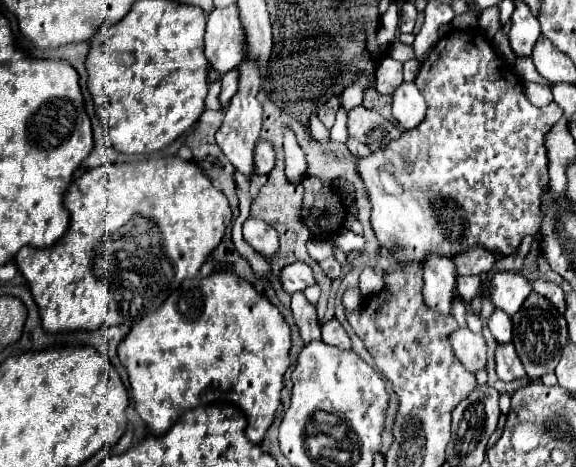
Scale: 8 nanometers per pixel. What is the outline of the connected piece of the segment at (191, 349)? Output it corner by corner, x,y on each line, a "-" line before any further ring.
221,270
209,276
185,280
179,290
175,290
175,294
171,294
171,298
167,298
159,310
155,310
155,314
149,314
131,326
131,332
119,344
117,354
129,374
135,410
153,430
153,434
165,434
183,410
227,400
239,408
251,408
249,404
257,404
253,418
249,418
257,420
257,424
247,426
247,438
253,444
261,444
281,402
279,392
283,388
285,370
289,368
289,348
291,330
279,310
267,298
257,294
249,282

